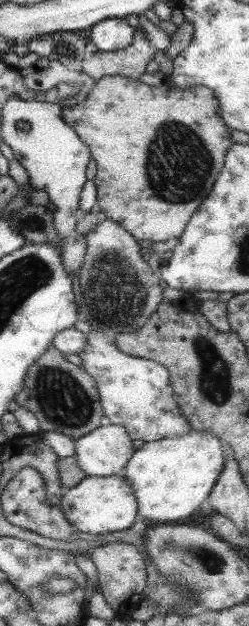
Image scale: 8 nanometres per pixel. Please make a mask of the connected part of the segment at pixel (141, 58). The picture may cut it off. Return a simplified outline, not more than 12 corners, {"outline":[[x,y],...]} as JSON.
{"outline":[[136,29],[130,46],[91,49],[77,68],[94,81],[136,80],[155,50]]}

